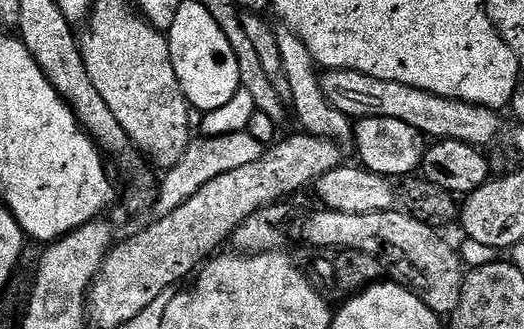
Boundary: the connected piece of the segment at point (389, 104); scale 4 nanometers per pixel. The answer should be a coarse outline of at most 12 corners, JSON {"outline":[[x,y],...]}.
{"outline":[[356,70],[323,91],[352,120],[392,118],[428,139],[487,148],[502,128],[487,106]]}

